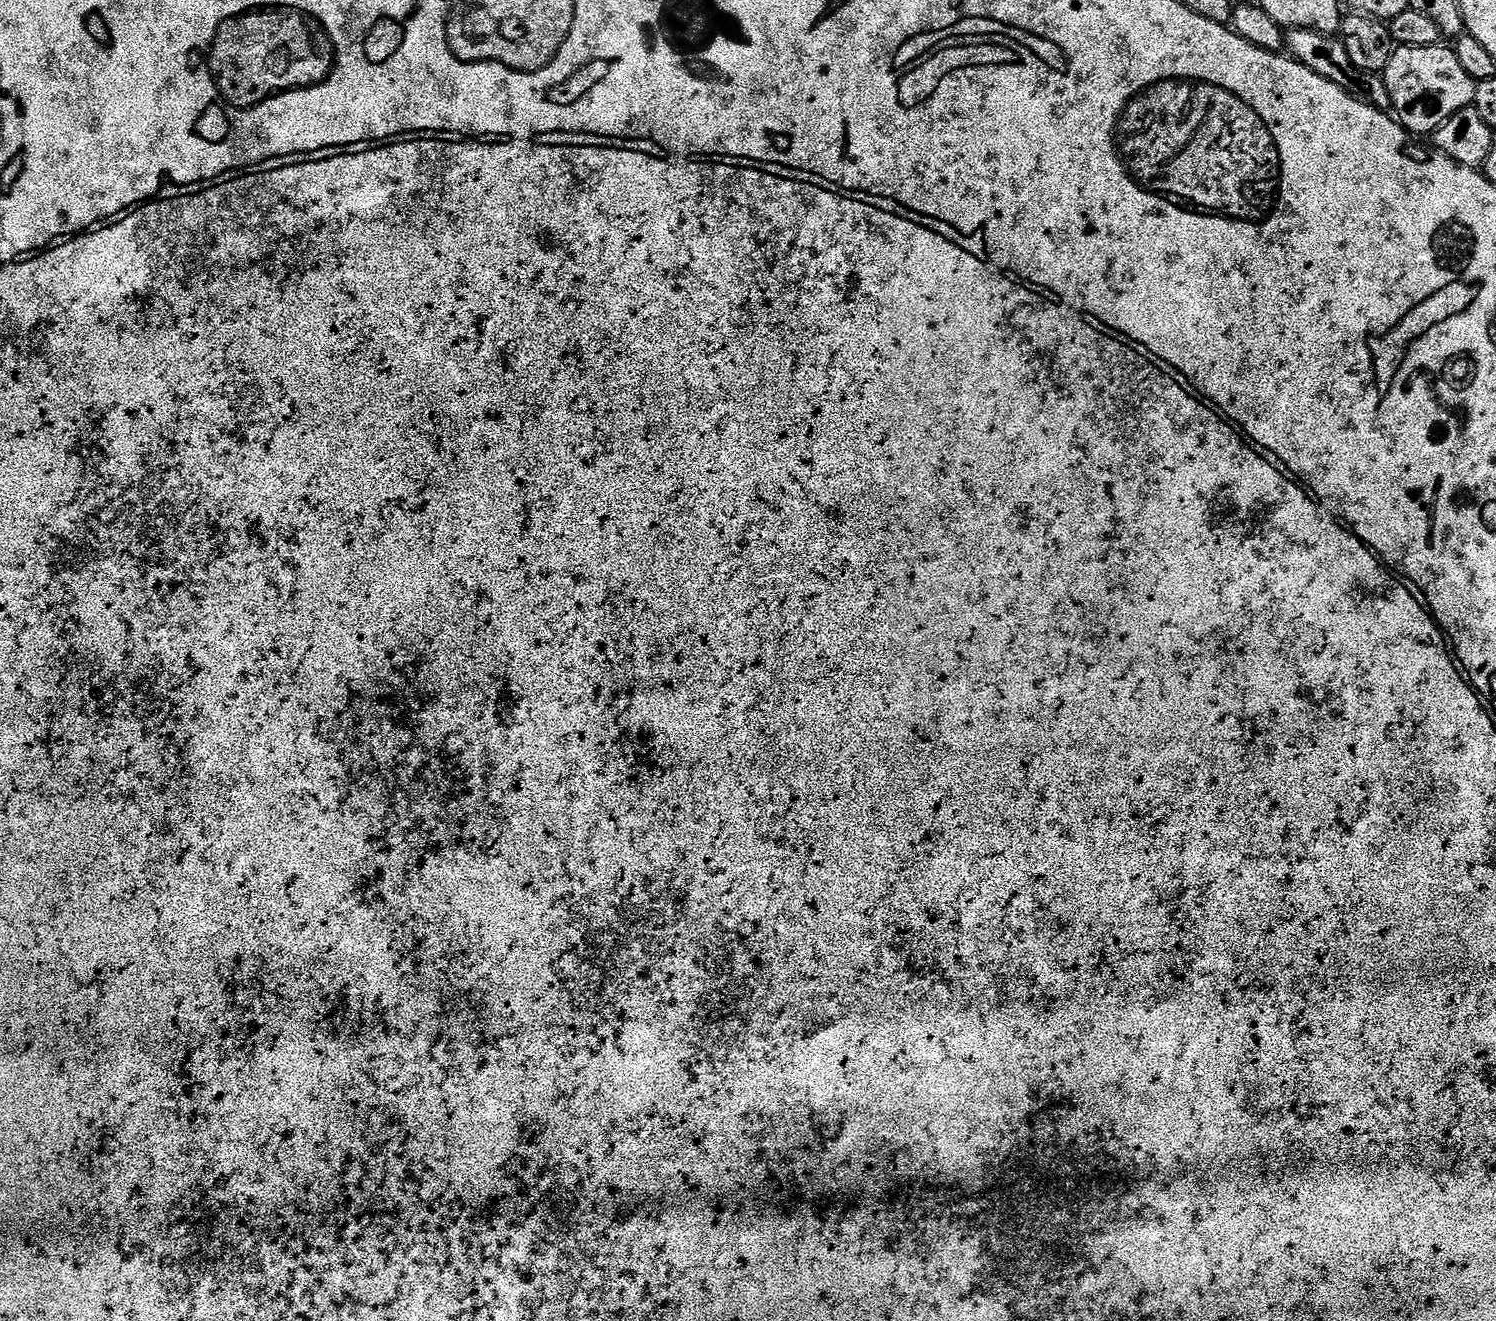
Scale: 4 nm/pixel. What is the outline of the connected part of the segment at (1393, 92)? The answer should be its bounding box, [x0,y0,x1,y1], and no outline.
[1382,47,1477,134]

